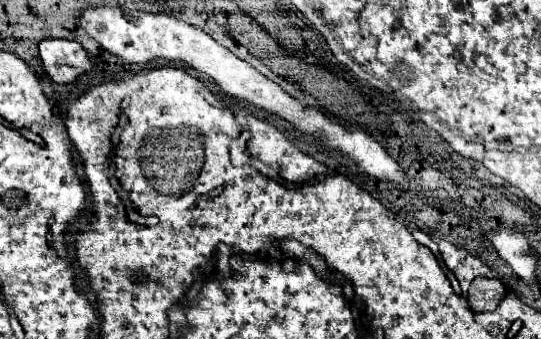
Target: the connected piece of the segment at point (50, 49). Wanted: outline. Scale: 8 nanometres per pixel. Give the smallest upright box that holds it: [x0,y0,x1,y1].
[38,39,94,83]

